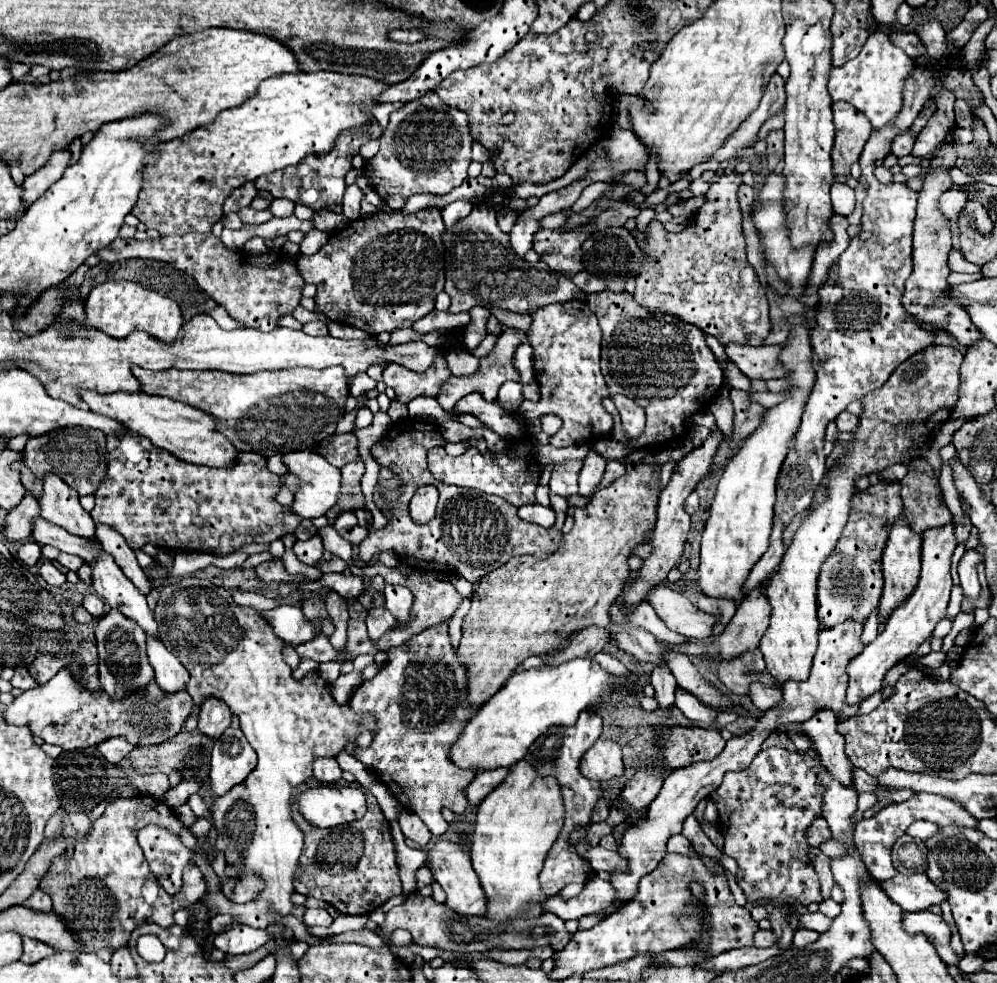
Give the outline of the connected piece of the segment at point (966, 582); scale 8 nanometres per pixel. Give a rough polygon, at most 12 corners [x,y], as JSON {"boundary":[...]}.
{"boundary":[[977,549],[965,551],[957,565],[963,593],[979,597]]}

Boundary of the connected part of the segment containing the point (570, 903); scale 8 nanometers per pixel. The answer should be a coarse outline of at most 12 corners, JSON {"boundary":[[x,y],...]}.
{"boundary":[[591,875],[573,899],[541,895],[541,909],[563,921],[613,905],[611,883]]}

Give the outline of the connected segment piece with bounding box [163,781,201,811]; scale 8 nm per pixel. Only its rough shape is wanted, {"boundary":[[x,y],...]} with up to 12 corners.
{"boundary":[[181,781],[163,797],[177,811],[201,787],[201,781]]}

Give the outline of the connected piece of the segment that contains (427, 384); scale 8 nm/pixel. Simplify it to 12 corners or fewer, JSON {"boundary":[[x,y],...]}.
{"boundary":[[443,353],[425,373],[387,365],[385,385],[405,405],[435,397],[449,377]]}

